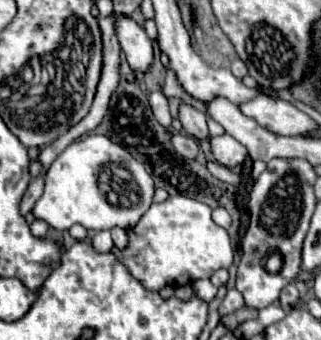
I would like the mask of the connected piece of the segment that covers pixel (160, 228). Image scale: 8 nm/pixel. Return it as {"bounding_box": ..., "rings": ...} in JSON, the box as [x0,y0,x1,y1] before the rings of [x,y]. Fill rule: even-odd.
{"bounding_box":[112,196,232,292],"rings":[[[170,196],[166,202],[152,204],[140,222],[128,230],[128,244],[124,250],[112,248],[112,254],[126,266],[126,270],[146,288],[160,292],[166,286],[190,284],[198,278],[210,278],[220,268],[230,268],[232,246],[228,232],[214,224],[210,206],[186,198]]]}

